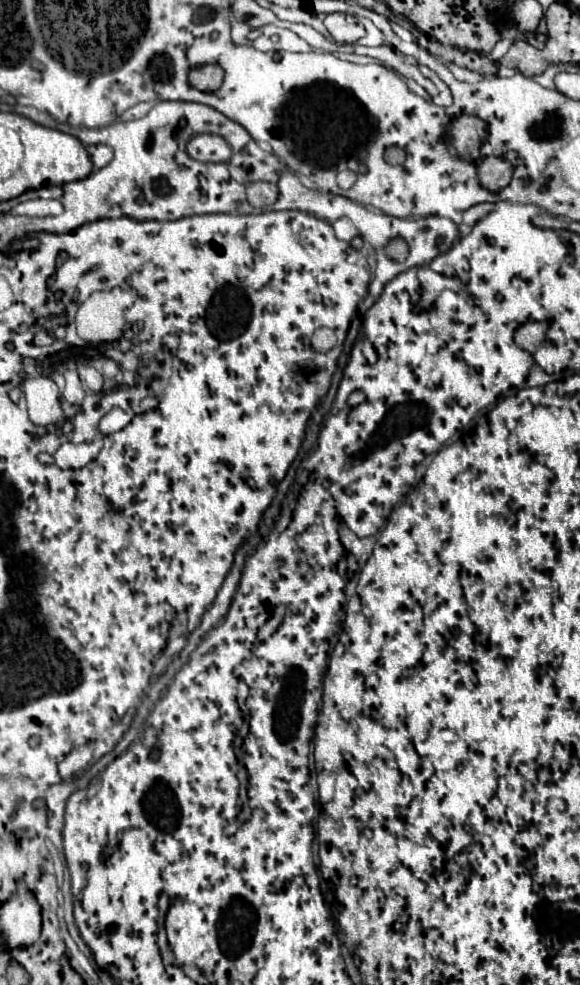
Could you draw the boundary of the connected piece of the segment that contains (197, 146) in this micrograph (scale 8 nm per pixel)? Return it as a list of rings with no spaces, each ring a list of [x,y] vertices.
[[[198,134],[194,136],[188,146],[188,154],[198,162],[228,162],[232,150],[222,136],[216,134]]]

